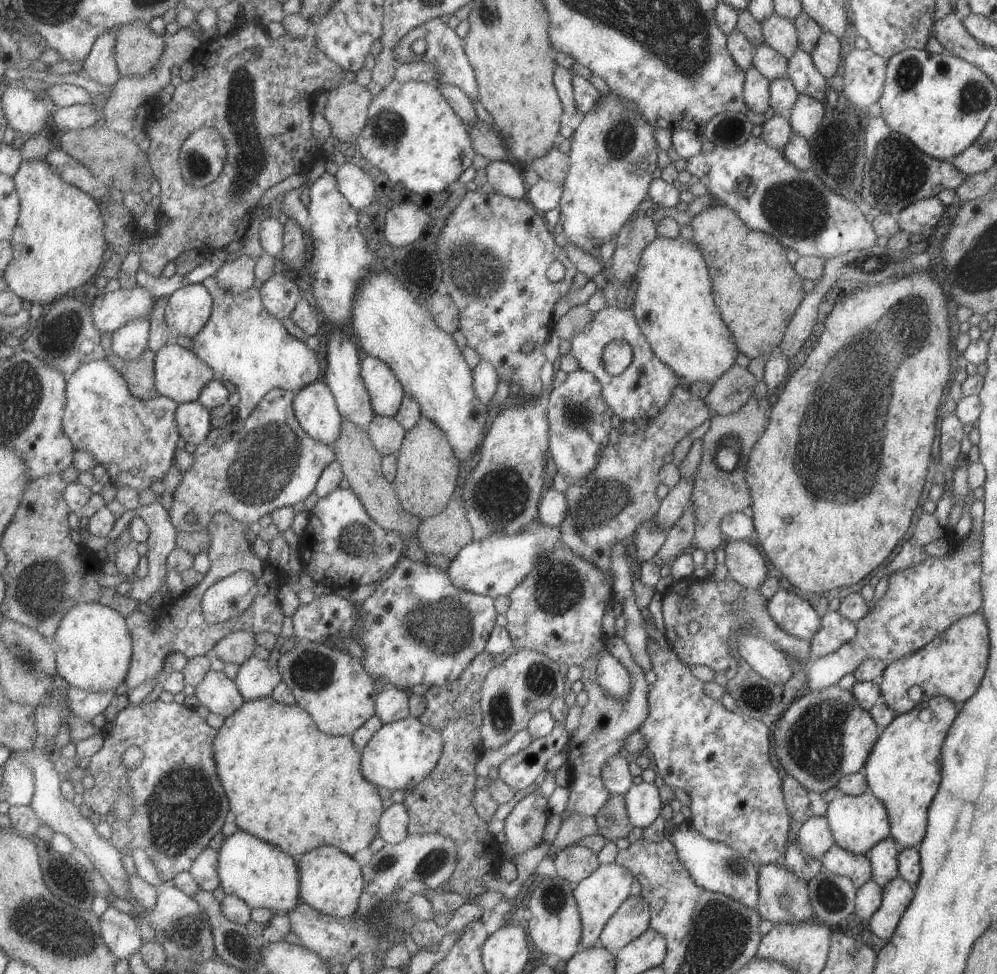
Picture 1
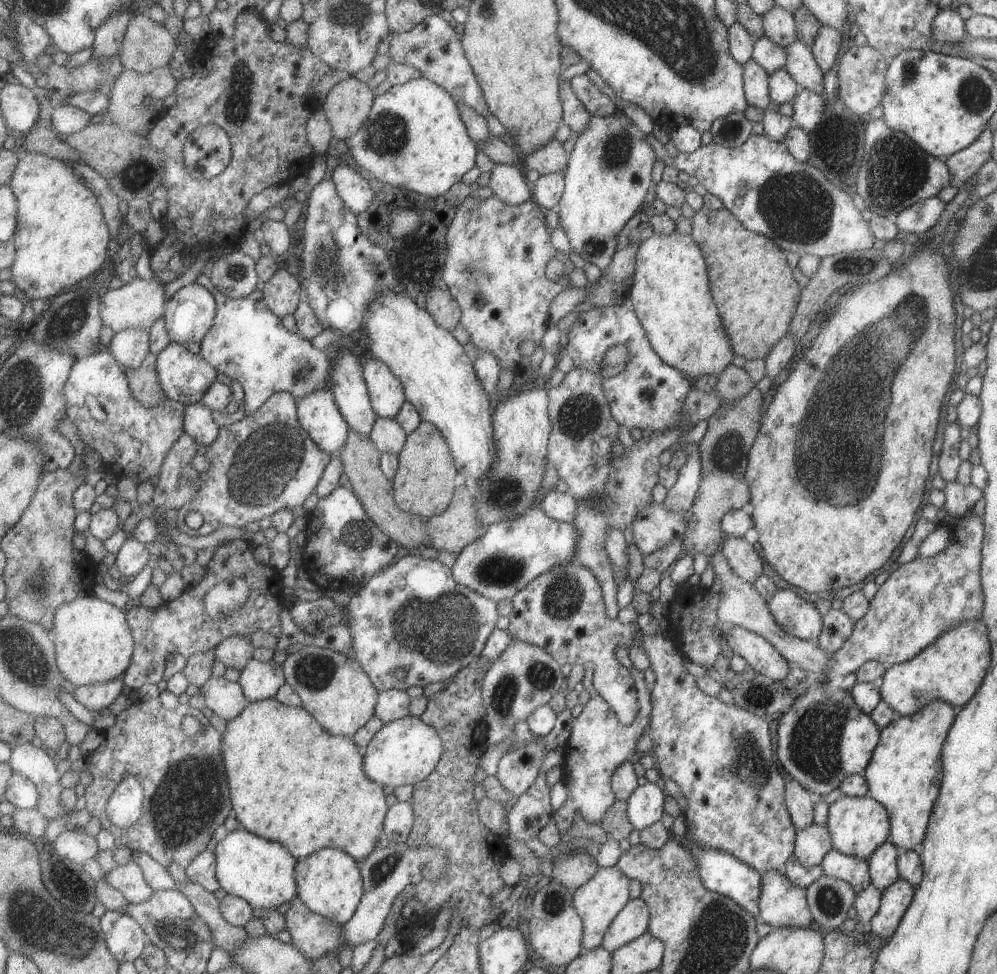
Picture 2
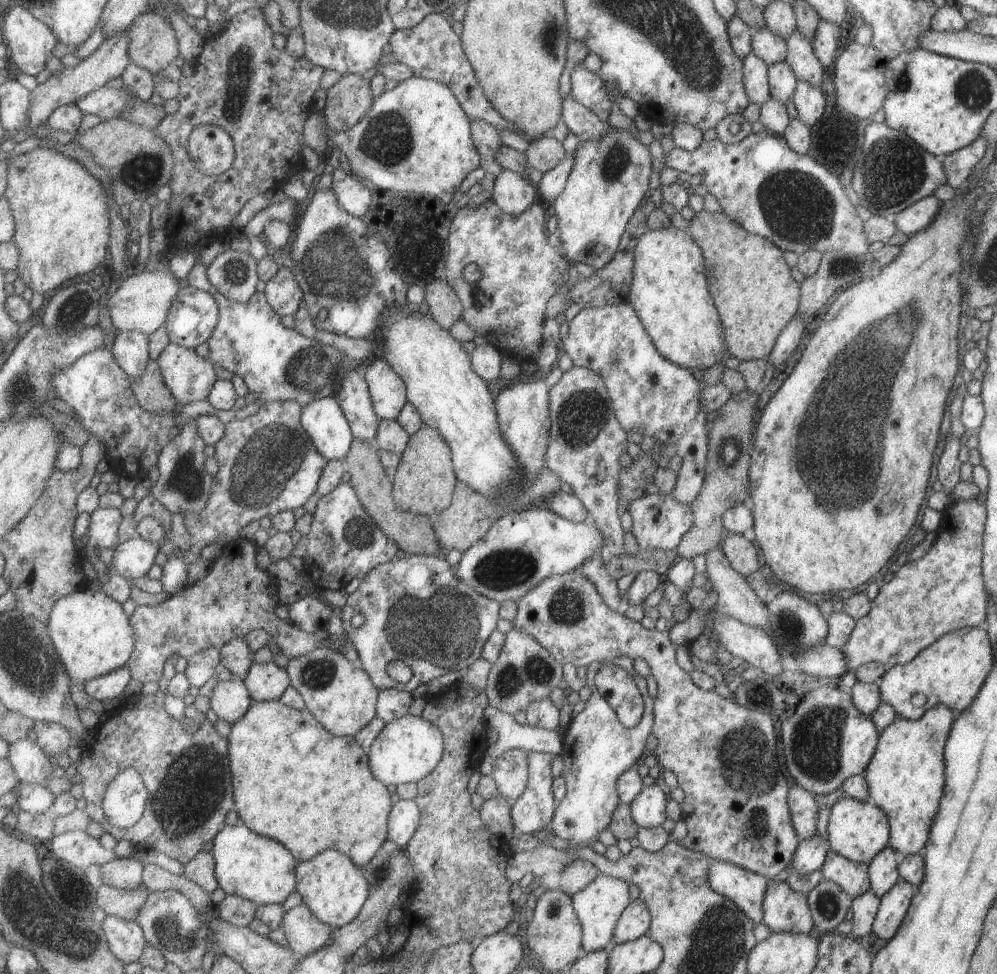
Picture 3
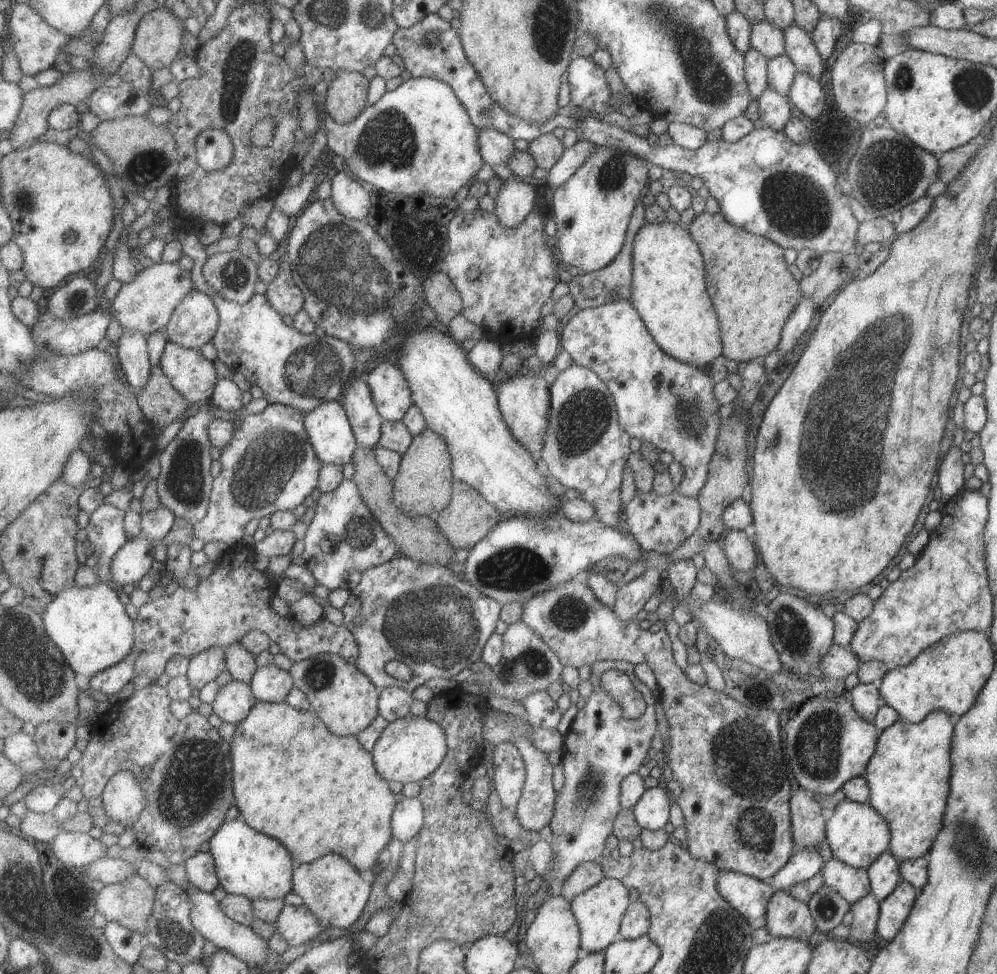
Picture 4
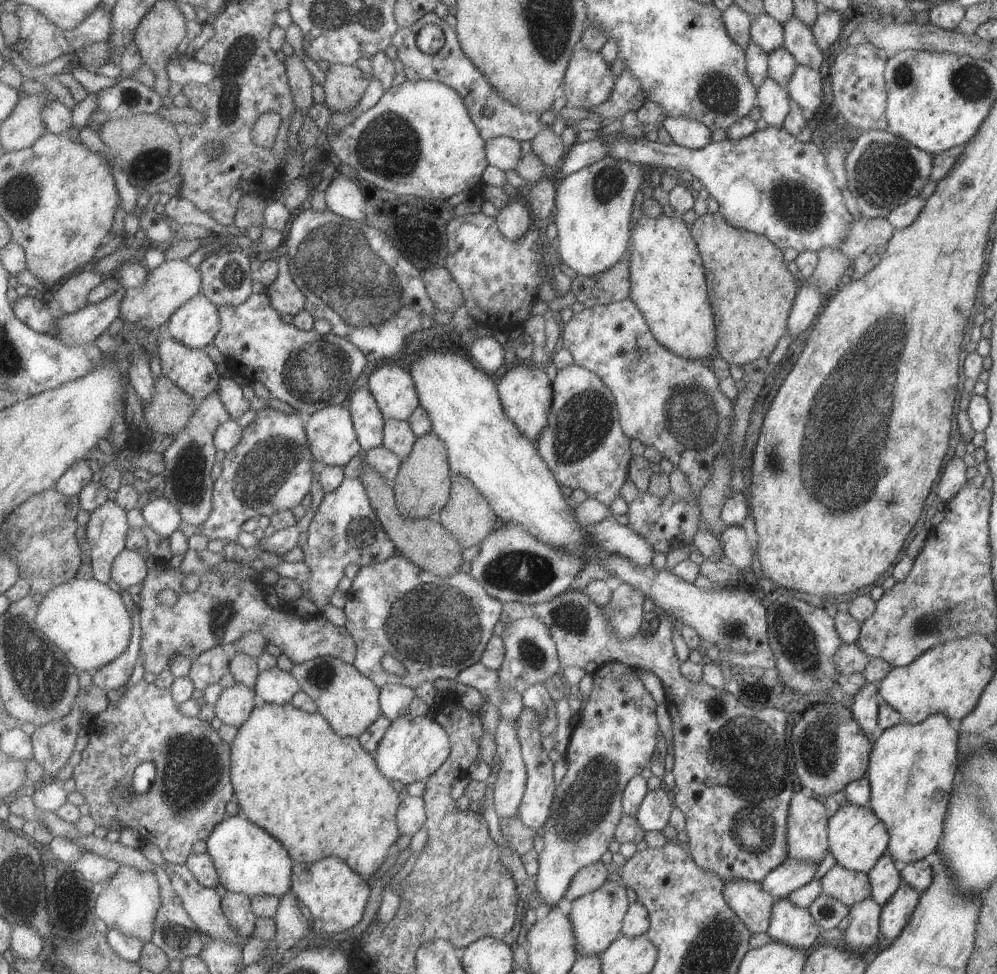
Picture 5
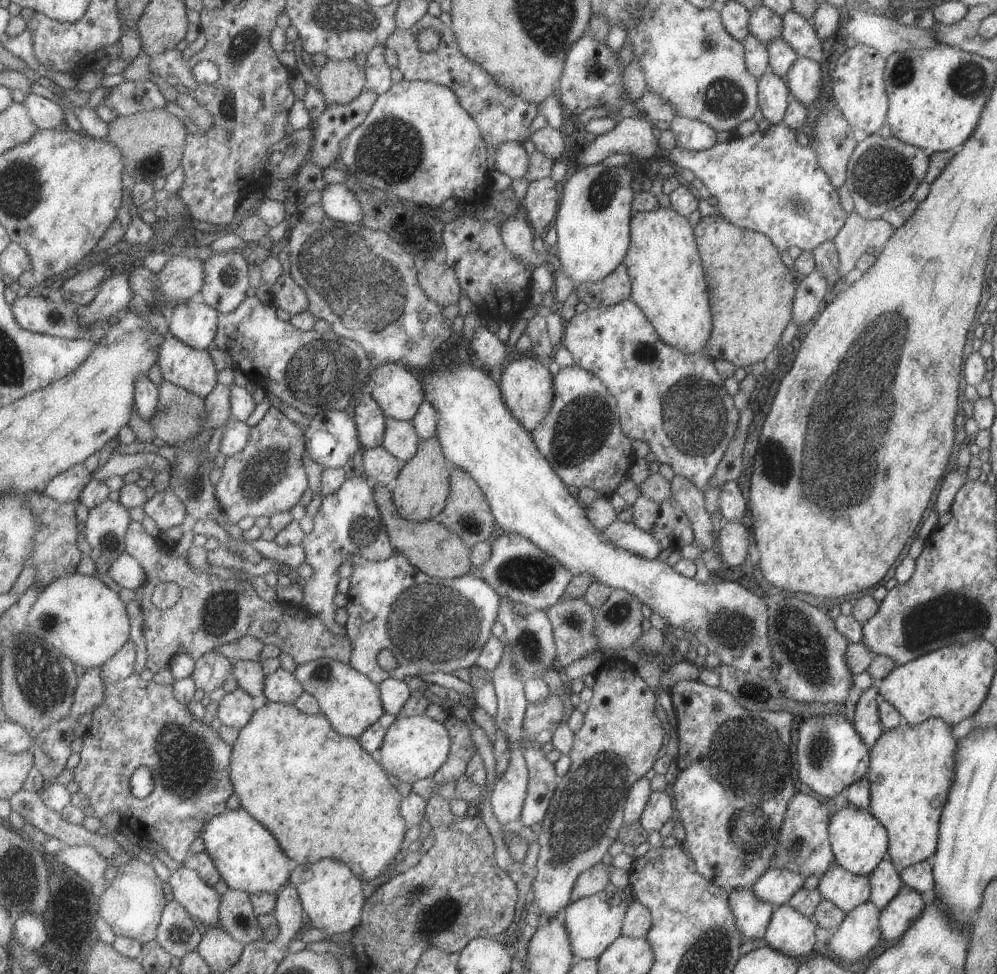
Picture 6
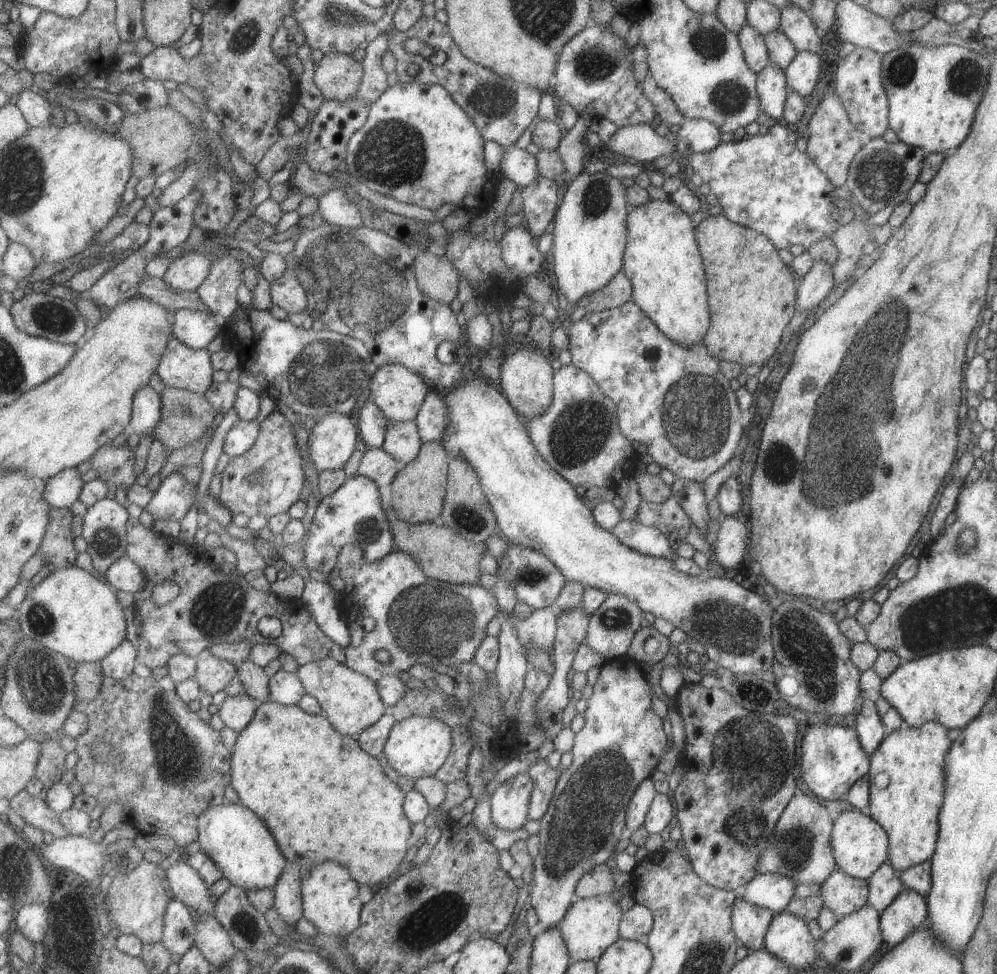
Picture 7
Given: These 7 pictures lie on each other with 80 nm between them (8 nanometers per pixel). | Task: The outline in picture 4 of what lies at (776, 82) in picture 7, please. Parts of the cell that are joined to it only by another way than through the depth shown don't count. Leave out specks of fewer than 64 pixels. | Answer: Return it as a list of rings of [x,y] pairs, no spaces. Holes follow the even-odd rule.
[[[767,87],[756,100],[758,104],[758,118],[763,127],[774,131],[781,131],[789,120],[789,102],[787,97]]]

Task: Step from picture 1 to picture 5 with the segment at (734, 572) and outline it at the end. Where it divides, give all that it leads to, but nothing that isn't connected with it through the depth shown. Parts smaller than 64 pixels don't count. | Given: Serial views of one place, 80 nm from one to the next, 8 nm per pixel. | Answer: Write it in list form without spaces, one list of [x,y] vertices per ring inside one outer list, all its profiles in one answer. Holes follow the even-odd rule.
[[[726,526],[718,539],[725,556],[724,561],[735,568],[747,568],[754,561],[754,556],[751,554],[752,545],[749,544],[743,527]]]

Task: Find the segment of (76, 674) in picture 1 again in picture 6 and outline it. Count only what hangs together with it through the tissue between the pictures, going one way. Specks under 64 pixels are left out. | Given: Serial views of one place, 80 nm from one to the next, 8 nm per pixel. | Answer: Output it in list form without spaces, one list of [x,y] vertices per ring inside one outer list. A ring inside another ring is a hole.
[[[79,573],[53,581],[29,611],[31,632],[56,646],[75,664],[86,670],[102,667],[111,660],[131,638],[131,620],[125,611],[121,594],[111,590],[99,576]]]

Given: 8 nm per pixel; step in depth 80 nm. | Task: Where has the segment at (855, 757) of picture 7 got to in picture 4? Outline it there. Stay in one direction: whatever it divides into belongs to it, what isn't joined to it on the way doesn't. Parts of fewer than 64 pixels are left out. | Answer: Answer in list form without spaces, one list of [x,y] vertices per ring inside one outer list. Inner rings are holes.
[[[831,691],[818,694],[799,705],[783,730],[784,755],[799,788],[819,795],[831,794],[841,787],[845,798],[868,802],[869,791],[863,776],[875,750],[879,730],[855,712],[851,700]]]

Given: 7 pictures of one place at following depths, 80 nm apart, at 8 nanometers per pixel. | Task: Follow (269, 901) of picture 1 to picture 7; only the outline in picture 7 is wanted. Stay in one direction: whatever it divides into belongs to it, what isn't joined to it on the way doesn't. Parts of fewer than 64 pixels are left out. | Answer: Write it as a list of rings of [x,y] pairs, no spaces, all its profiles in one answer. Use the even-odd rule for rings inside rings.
[[[241,802],[211,807],[199,819],[201,850],[223,871],[231,884],[247,889],[274,889],[289,865],[274,833],[250,808]]]

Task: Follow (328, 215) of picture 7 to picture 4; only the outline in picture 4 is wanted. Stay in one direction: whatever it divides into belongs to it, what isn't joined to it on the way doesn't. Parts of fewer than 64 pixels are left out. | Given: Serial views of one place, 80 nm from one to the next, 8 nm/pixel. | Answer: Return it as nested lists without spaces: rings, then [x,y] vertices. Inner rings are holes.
[[[337,172],[331,182],[335,206],[349,218],[367,218],[371,210],[371,193],[345,172]]]

